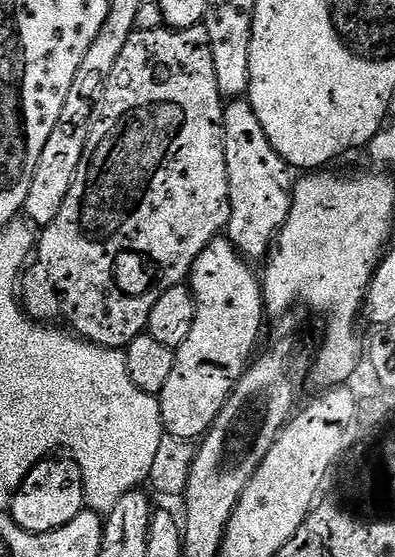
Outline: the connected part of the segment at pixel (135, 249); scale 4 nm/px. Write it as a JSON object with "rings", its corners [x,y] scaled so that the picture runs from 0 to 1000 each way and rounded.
{"rings":[[[519,43],[489,45],[473,52],[342,52],[324,77],[314,77],[314,92],[304,92],[304,106],[294,106],[284,135],[273,135],[273,156],[263,156],[263,178],[248,199],[248,215],[223,242],[223,257],[203,285],[192,321],[182,321],[182,343],[172,343],[172,357],[162,357],[152,386],[142,386],[142,393],[132,393],[132,400],[122,400],[104,413],[81,467],[51,499],[51,546],[78,576],[154,580],[190,605],[205,605],[208,610],[258,627],[316,628],[319,621],[334,616],[334,609],[370,596],[375,566],[385,566],[385,551],[395,551],[405,530],[415,530],[415,522],[435,515],[463,510],[478,499],[481,481],[496,472],[506,451],[516,451],[527,436],[554,431],[559,418],[552,417],[559,411],[565,417],[582,402],[577,293],[562,248],[565,194],[567,176],[547,149],[547,113],[537,113],[537,84]]]}

